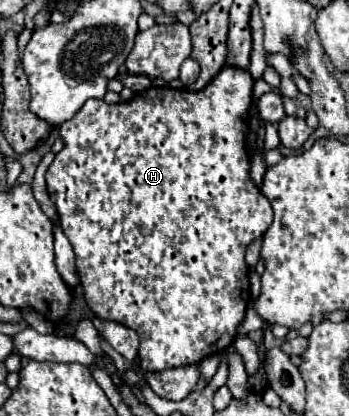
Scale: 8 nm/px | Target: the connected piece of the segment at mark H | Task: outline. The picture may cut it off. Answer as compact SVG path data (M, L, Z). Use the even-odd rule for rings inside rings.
M225 67L221 73L203 89L203 91L189 91L189 89L171 89L171 87L149 87L145 93L137 93L127 103L107 105L103 99L89 99L73 119L65 121L59 127L59 135L65 141L63 151L59 151L53 163L47 169L47 191L51 201L55 203L61 229L73 245L77 275L85 289L87 305L93 313L101 319L117 321L125 327L131 327L139 335L139 357L141 367L145 371L165 371L173 367L193 365L205 359L209 353L221 353L229 343L233 343L237 335L237 327L245 317L245 309L249 303L249 267L245 263L245 249L257 237L261 237L271 221L273 209L265 195L255 187L251 181L251 161L245 153L245 133L247 133L247 119L249 109L253 103L253 77L249 71Z

